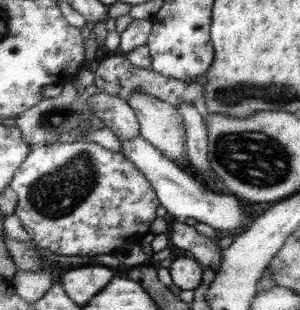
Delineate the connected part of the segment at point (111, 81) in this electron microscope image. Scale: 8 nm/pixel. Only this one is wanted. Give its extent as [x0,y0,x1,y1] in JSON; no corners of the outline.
[94,53,204,107]

